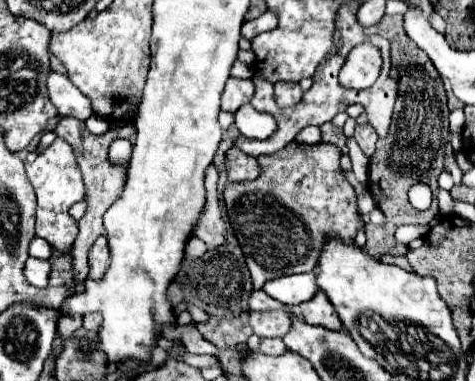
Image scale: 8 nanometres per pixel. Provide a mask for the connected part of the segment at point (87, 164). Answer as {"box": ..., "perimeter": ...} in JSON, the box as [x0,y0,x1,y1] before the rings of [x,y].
{"box":[54,117,136,281],"perimeter":[[[60,117],[54,133],[58,137],[64,137],[72,147],[74,147],[74,153],[76,153],[76,159],[78,159],[78,165],[82,169],[82,175],[84,175],[84,185],[86,185],[86,203],[88,203],[88,211],[86,215],[78,221],[80,225],[80,233],[74,241],[74,281],[80,281],[80,279],[86,279],[88,275],[88,251],[90,247],[94,245],[94,241],[100,237],[100,235],[106,235],[106,229],[104,229],[104,223],[102,223],[102,217],[106,213],[106,209],[122,195],[122,189],[126,185],[126,171],[124,167],[114,167],[110,161],[108,161],[108,147],[110,143],[116,139],[116,137],[132,137],[136,133],[136,129],[132,125],[124,125],[124,127],[118,127],[118,129],[110,129],[106,131],[104,135],[92,135],[84,121],[76,119],[76,117]]]}

